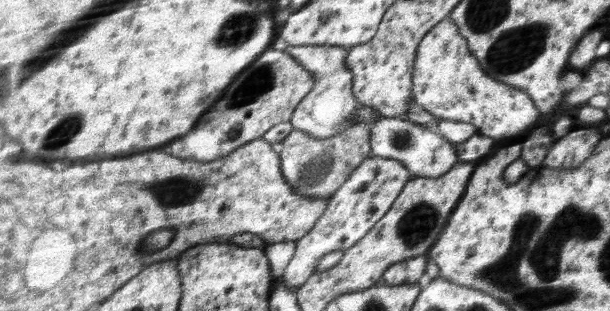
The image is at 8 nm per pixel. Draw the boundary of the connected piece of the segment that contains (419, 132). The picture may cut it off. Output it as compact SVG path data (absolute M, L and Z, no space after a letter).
M380 116L370 126L371 153L375 157L383 157L402 162L410 170L413 178L423 177L428 179L440 179L459 161L458 152L452 144L448 143L441 134L436 134L420 124L412 121L400 120L400 118L386 118Z

